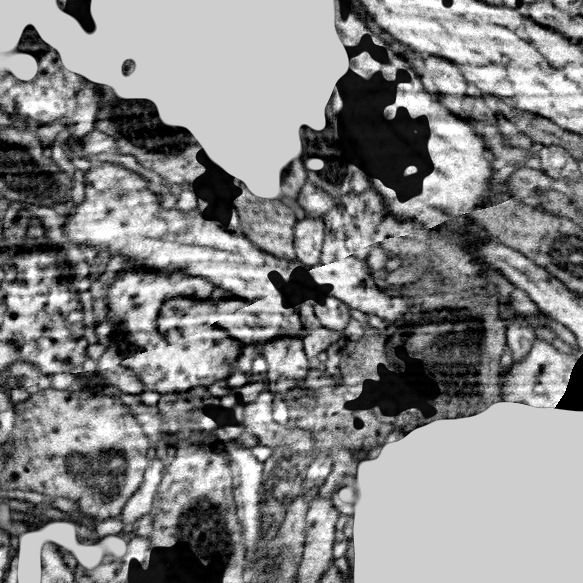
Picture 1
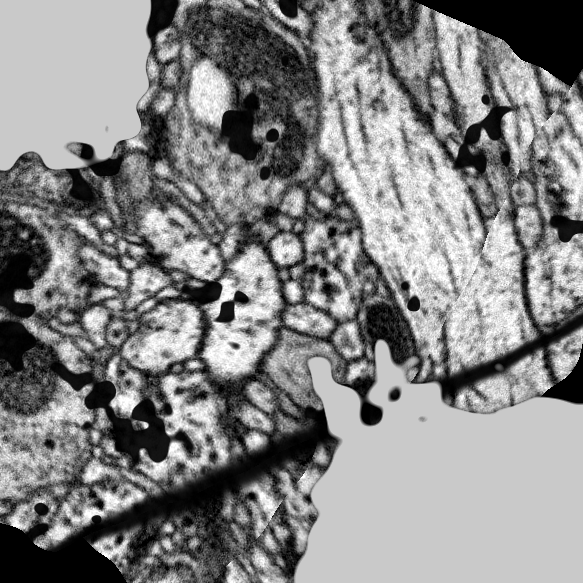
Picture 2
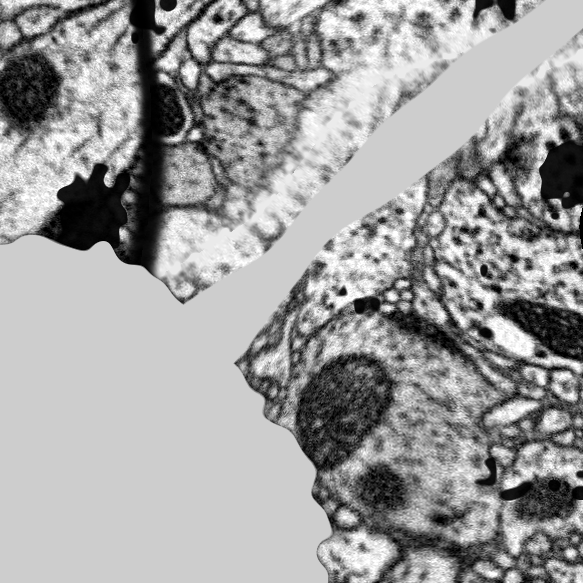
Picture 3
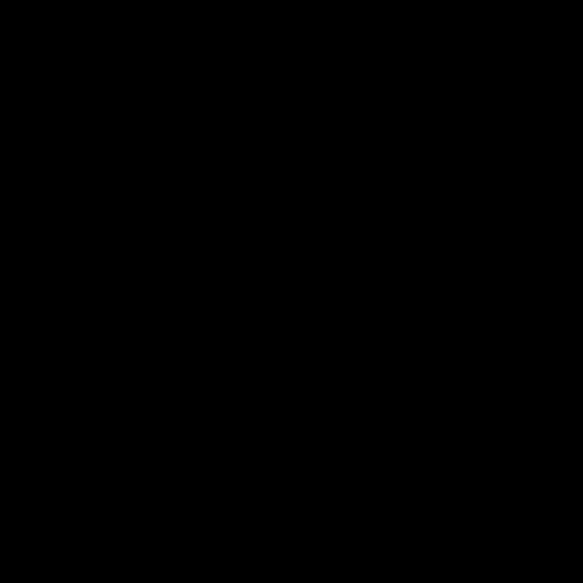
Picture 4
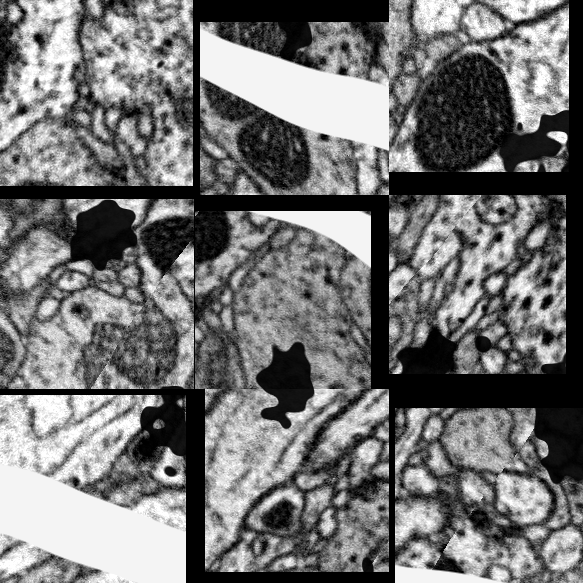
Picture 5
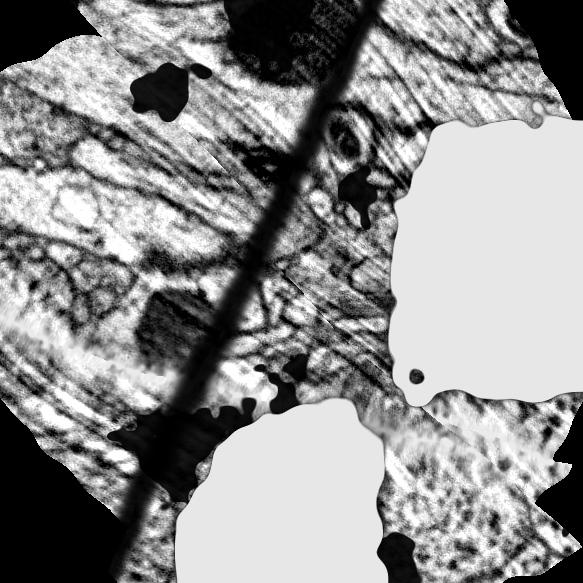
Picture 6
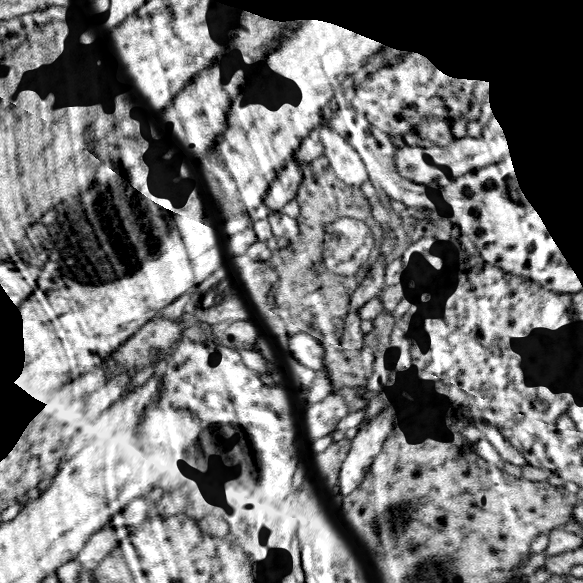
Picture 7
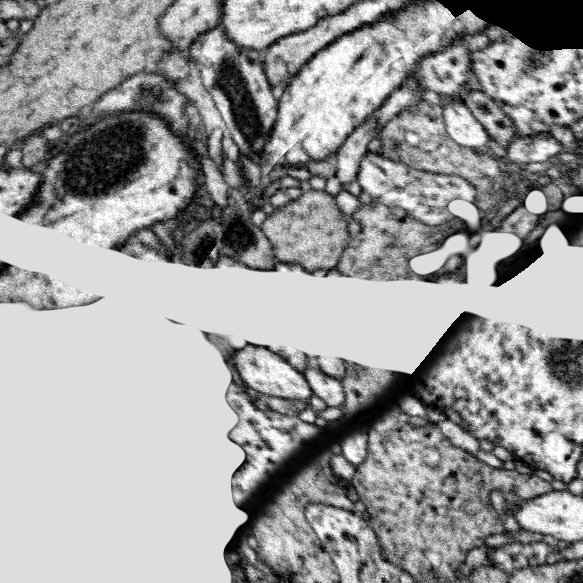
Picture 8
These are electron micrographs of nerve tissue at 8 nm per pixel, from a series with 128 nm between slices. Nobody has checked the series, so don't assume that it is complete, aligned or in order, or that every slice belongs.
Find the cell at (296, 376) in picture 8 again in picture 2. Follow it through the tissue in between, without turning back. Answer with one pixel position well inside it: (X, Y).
(168, 336)

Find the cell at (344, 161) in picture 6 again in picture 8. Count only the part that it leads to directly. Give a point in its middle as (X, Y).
(237, 78)

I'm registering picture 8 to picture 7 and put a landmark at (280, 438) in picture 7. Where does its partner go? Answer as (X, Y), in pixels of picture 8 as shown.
(272, 455)

